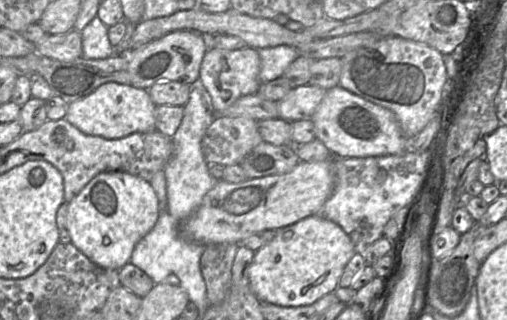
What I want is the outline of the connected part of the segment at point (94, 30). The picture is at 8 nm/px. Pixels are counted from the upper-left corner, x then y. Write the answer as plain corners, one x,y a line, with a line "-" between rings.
95,16
81,31
82,56
87,59
105,59
116,54
108,38
108,26

